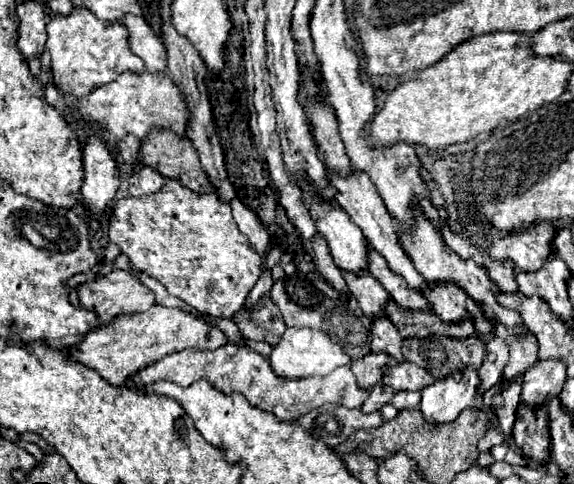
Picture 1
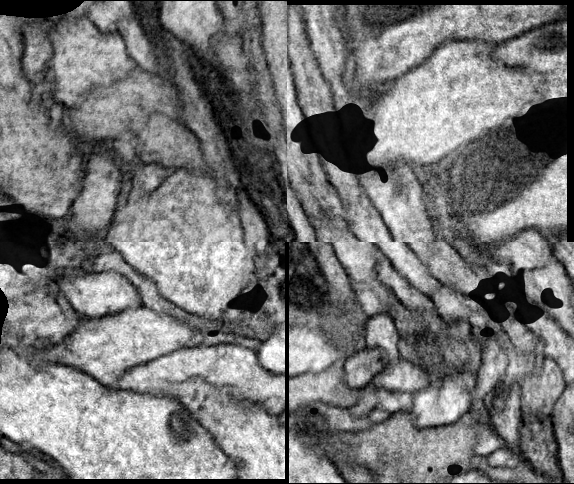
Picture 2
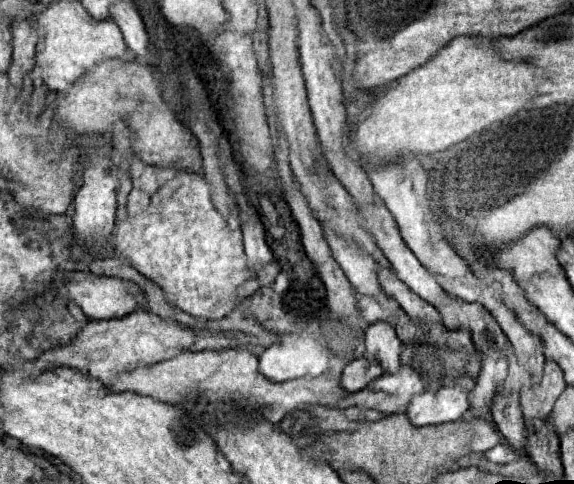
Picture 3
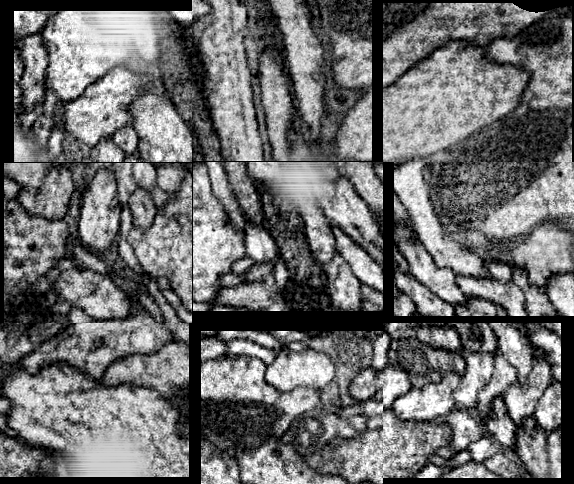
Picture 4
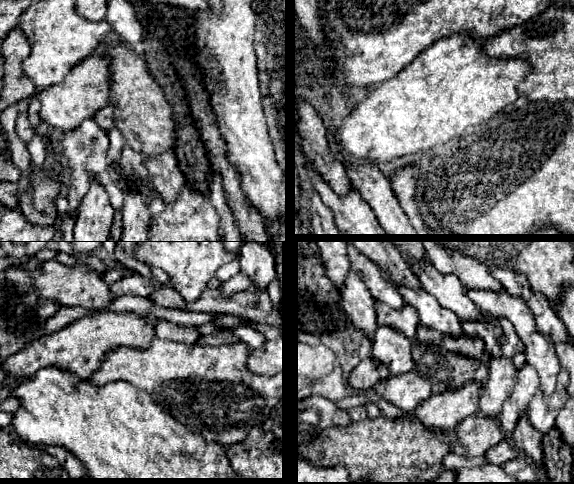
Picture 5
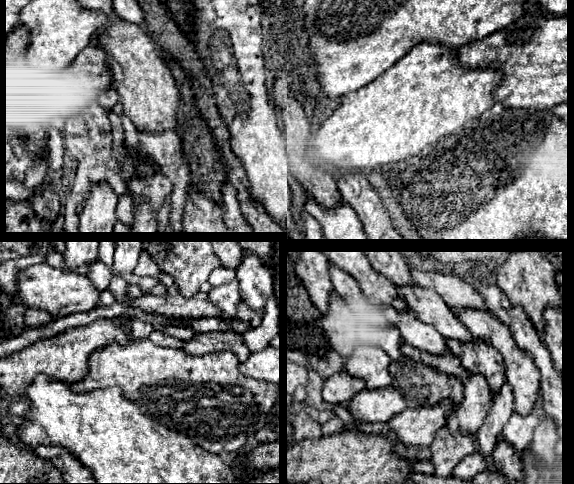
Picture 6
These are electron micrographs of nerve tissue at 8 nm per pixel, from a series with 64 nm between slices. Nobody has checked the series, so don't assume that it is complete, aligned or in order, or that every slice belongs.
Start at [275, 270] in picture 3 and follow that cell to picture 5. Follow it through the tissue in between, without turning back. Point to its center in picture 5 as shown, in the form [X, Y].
[241, 282]

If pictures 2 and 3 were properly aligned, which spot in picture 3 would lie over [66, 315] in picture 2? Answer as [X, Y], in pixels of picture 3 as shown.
[75, 318]

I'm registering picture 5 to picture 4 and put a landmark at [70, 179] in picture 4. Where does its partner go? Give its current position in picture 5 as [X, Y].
[64, 177]

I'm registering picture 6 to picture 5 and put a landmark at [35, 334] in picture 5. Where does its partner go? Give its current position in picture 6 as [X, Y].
[31, 340]

